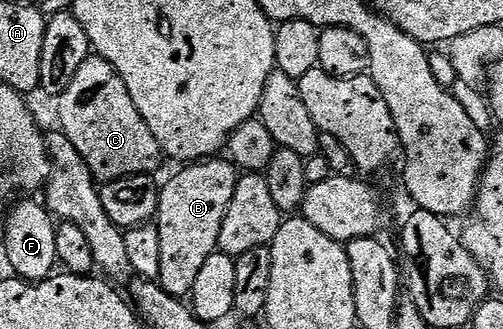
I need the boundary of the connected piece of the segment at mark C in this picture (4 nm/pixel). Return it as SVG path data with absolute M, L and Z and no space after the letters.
M97 54L87 57L83 63L81 84L83 80L83 104L75 108L75 112L63 112L59 116L61 131L68 136L70 142L76 146L81 157L88 163L89 170L96 181L106 182L120 180L126 176L145 176L158 173L159 163L165 160L157 138L153 138L153 130L145 126L145 118L137 114L137 106L133 106L133 98L129 98L129 90L125 82L117 74L117 70L109 63L102 60Z

